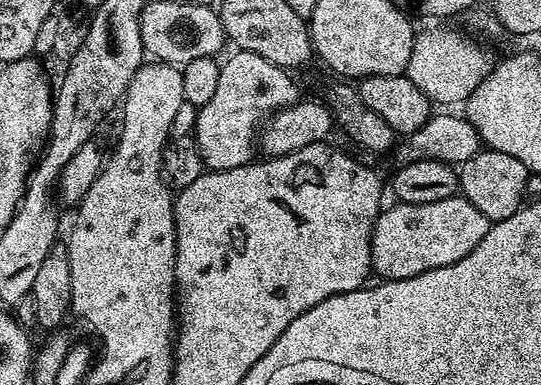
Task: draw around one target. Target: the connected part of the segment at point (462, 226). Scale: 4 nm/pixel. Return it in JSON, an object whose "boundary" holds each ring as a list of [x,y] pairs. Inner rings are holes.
{"boundary":[[[461,194],[450,195],[444,201],[395,203],[395,207],[387,206],[379,214],[370,238],[370,265],[373,274],[382,281],[416,277],[452,265],[468,257],[492,226],[492,221]]]}

